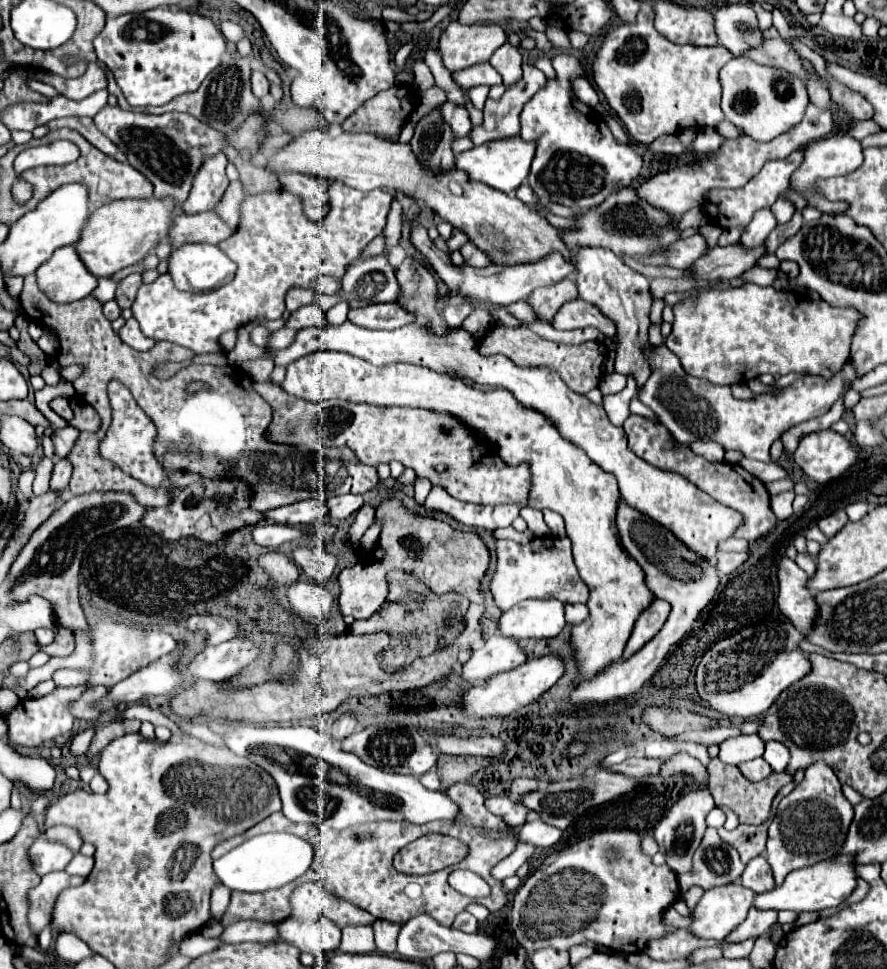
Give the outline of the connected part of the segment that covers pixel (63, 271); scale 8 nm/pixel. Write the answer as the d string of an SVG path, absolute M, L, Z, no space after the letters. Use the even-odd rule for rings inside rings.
M73 246L59 248L35 274L39 288L55 302L81 300L97 288L97 276L89 272Z

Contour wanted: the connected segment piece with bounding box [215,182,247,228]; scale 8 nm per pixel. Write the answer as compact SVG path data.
M231 182L229 190L225 190L225 196L223 196L219 208L215 210L231 228L235 228L239 218L241 218L239 212L241 212L241 202L243 202L245 196L247 194L245 194L243 184L241 182Z

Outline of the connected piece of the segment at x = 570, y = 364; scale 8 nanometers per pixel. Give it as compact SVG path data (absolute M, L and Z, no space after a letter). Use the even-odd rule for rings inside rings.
M521 324L517 328L507 328L507 326L493 326L493 330L479 342L479 352L481 354L505 354L511 358L517 366L547 366L553 368L561 374L565 384L577 392L585 394L591 388L597 388L601 382L601 366L605 360L607 348L601 342L585 342L579 346L567 346L567 344L557 344L539 338L535 332L529 330L529 326Z

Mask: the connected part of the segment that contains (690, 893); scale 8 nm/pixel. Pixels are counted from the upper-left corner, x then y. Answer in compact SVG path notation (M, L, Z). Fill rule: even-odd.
M693 886L693 888L689 888L689 890L683 894L683 898L685 898L685 902L687 902L687 906L689 906L691 912L695 910L695 906L697 906L697 902L699 902L701 896L703 896L703 890L701 890L699 886Z

